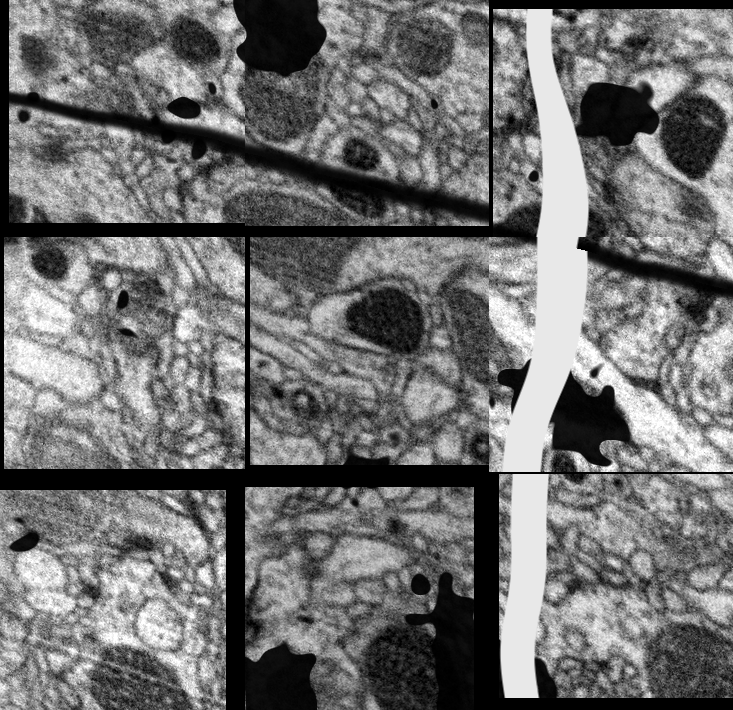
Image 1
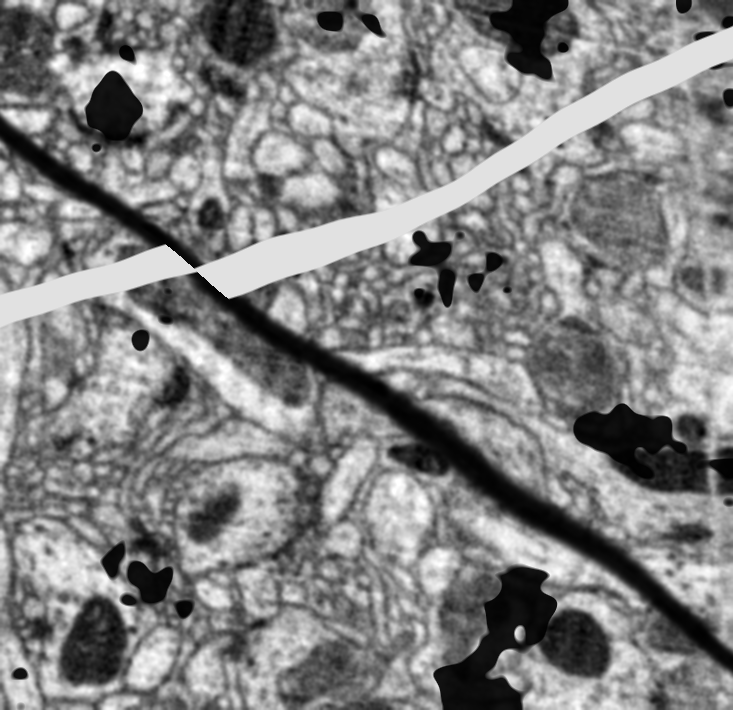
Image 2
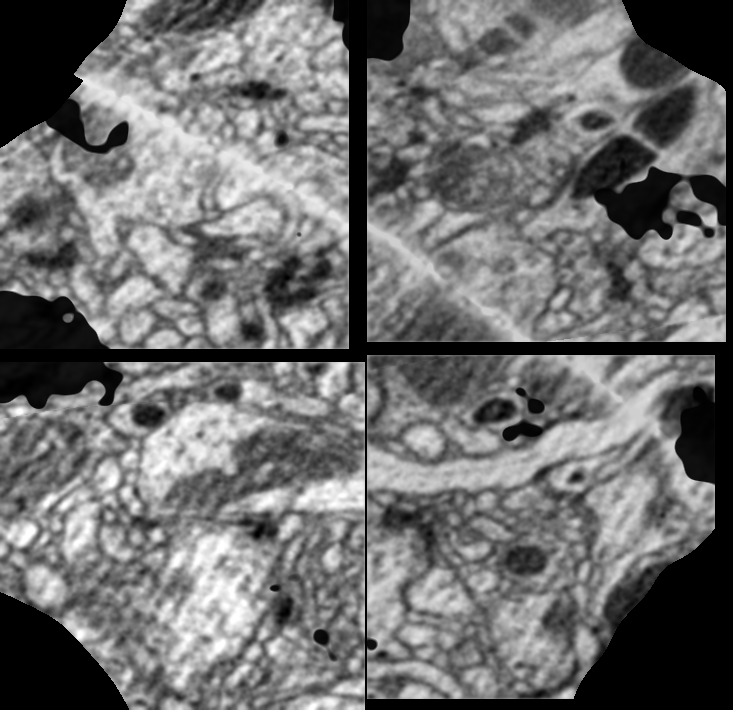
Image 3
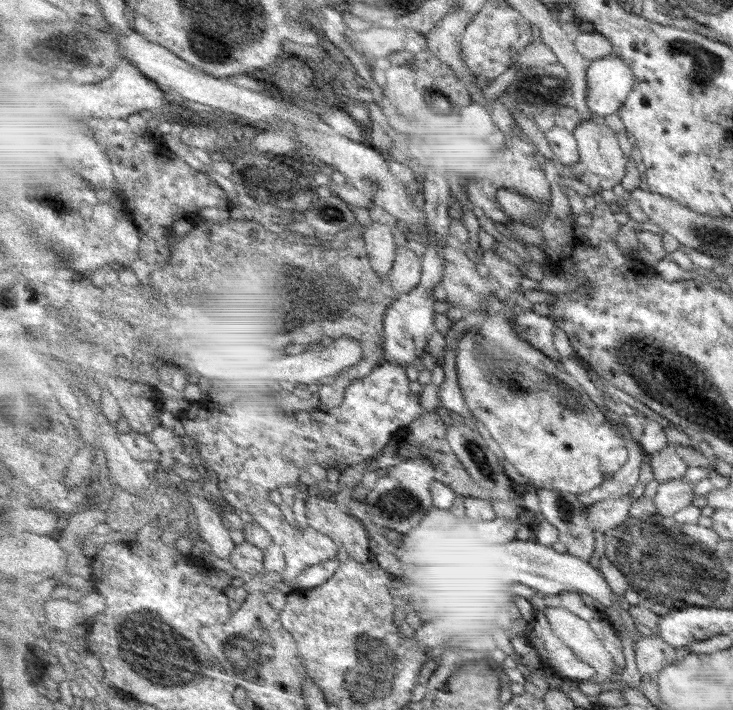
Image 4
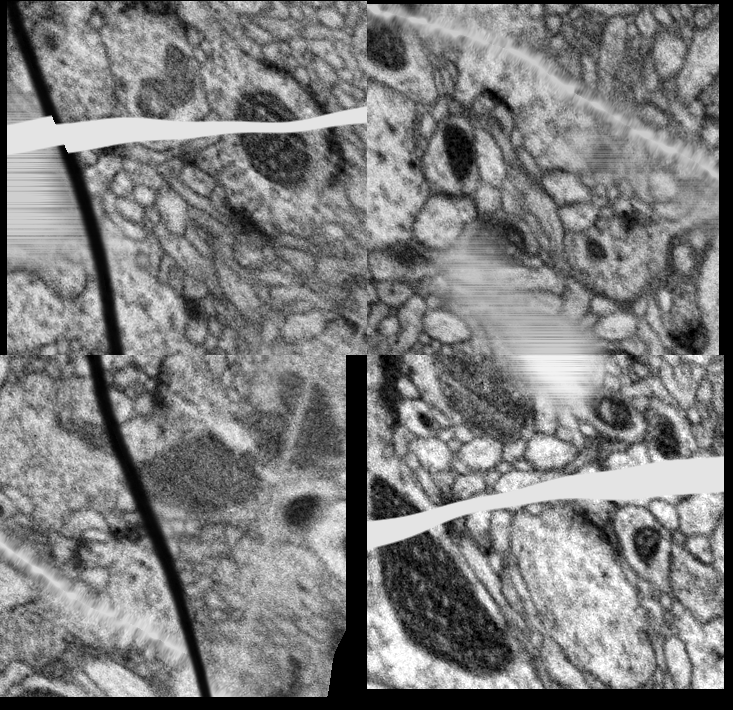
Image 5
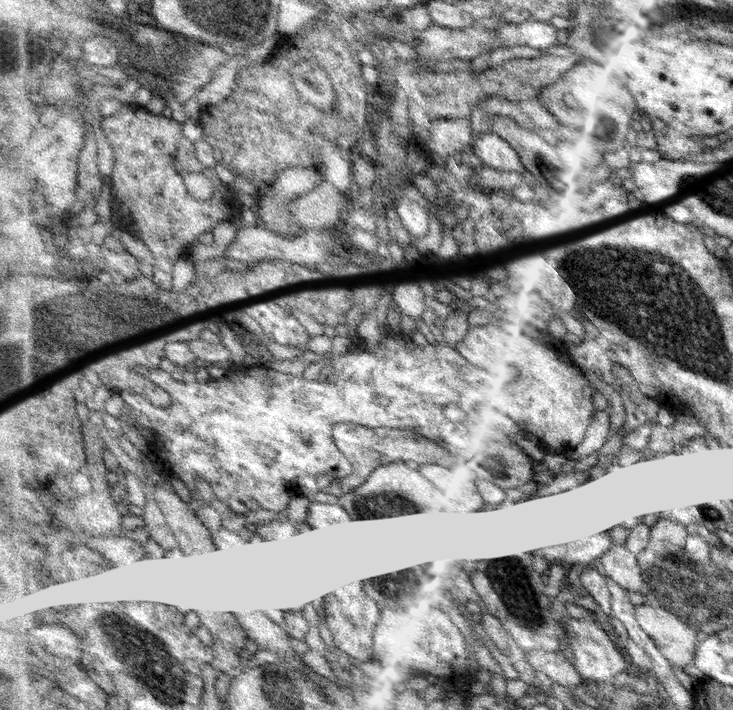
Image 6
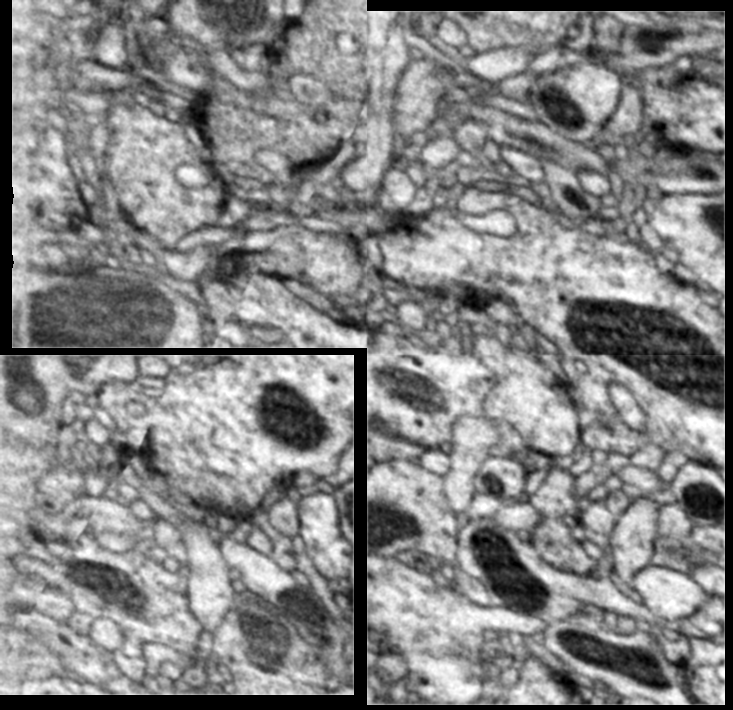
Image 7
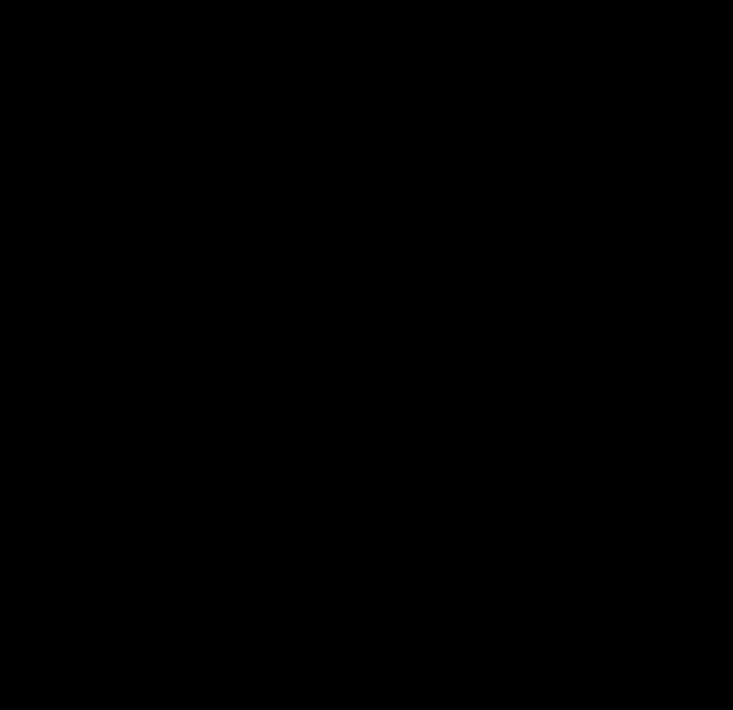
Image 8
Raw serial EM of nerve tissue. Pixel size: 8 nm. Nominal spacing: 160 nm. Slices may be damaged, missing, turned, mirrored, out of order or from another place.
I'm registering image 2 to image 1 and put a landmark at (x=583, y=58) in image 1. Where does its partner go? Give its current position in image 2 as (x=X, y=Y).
(x=206, y=690)

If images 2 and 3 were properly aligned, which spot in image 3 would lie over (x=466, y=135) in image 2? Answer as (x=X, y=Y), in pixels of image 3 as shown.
(x=252, y=112)

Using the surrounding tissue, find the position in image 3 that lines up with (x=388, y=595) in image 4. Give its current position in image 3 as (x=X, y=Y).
(x=144, y=219)

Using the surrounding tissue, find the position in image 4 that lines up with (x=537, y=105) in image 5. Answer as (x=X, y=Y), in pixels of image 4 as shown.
(x=540, y=217)

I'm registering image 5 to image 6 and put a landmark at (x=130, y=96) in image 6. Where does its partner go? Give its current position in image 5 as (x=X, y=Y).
(x=168, y=675)

